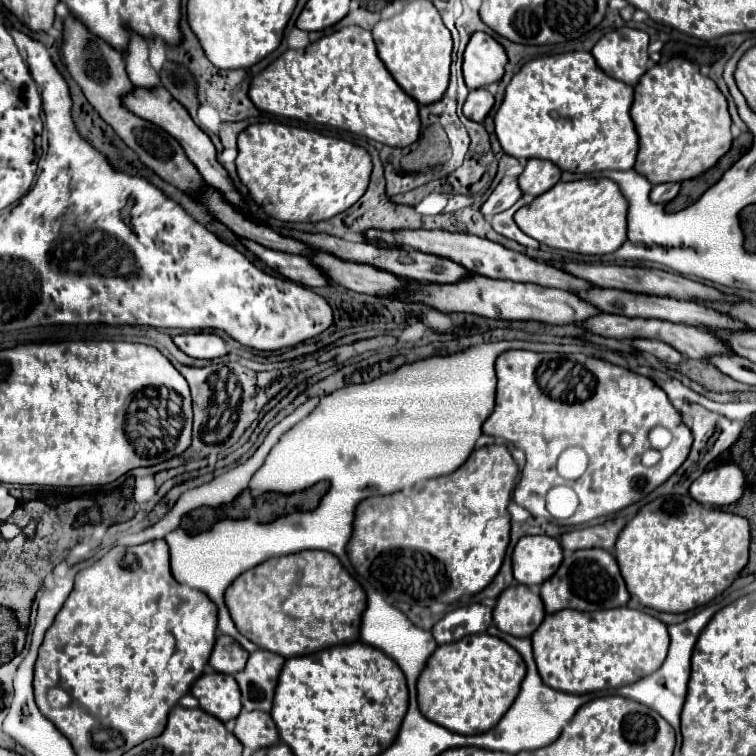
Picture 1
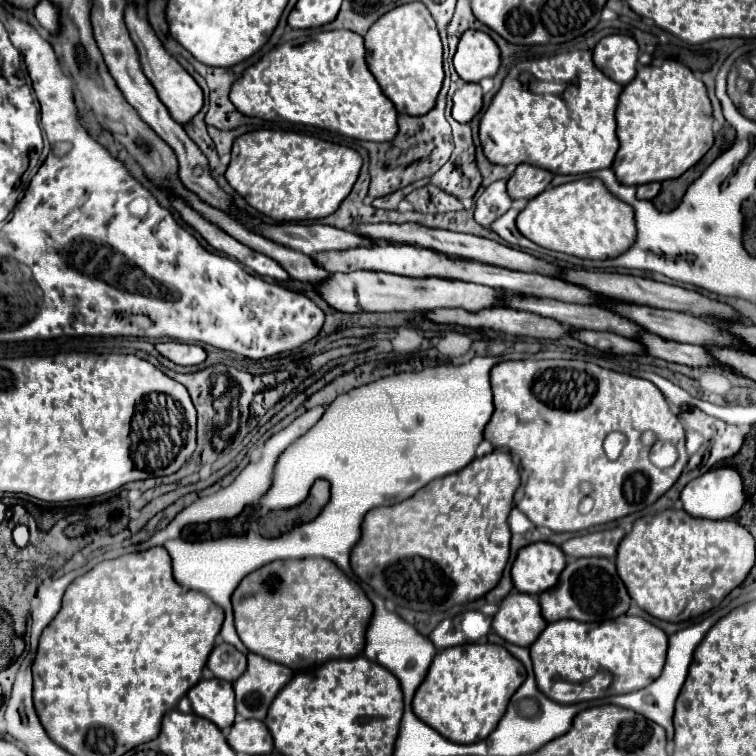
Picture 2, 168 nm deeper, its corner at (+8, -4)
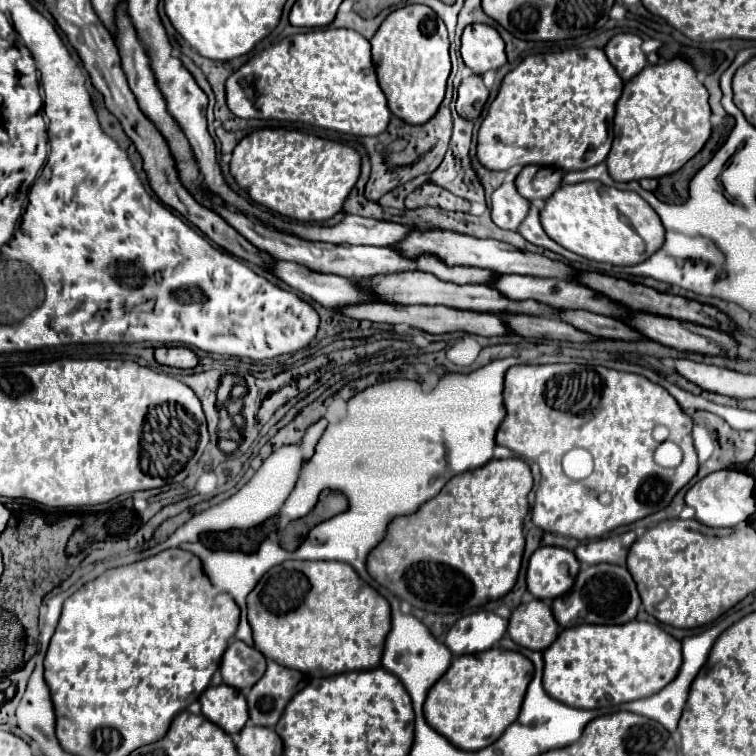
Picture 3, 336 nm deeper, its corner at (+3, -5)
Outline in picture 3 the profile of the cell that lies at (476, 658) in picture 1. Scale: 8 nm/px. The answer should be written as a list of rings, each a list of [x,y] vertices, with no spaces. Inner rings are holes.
[[[493,647],[485,653],[455,657],[443,677],[427,693],[423,705],[425,719],[455,747],[479,751],[497,741],[501,733],[517,719],[531,677],[533,663],[517,651]]]

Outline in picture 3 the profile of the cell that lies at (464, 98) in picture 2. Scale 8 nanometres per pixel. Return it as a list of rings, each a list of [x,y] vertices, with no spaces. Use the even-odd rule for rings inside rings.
[[[471,75],[461,81],[459,91],[457,91],[457,113],[465,119],[477,119],[483,111],[483,105],[489,99],[489,91],[483,85],[483,79],[477,75]]]

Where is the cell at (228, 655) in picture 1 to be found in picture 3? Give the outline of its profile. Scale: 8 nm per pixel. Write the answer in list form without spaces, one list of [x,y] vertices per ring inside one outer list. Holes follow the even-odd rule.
[[[233,641],[221,659],[219,671],[225,685],[235,689],[249,689],[265,673],[265,663],[267,659],[255,647],[249,647],[243,641]]]

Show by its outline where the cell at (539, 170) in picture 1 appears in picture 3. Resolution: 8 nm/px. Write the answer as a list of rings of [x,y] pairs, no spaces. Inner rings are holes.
[[[527,165],[515,179],[515,187],[521,197],[533,201],[533,199],[547,199],[551,193],[561,185],[563,171],[553,167],[539,167],[539,165]]]

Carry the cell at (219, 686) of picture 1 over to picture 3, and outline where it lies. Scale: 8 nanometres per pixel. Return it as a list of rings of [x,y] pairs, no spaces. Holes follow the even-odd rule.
[[[229,685],[207,687],[199,697],[199,703],[201,703],[201,713],[209,721],[225,729],[229,735],[241,731],[245,721],[249,719],[247,701],[243,693]]]

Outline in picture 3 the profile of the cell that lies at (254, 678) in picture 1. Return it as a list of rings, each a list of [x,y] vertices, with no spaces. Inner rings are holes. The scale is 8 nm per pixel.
[[[267,661],[265,675],[247,693],[249,717],[255,725],[273,727],[289,699],[307,685],[307,677],[295,669]]]

